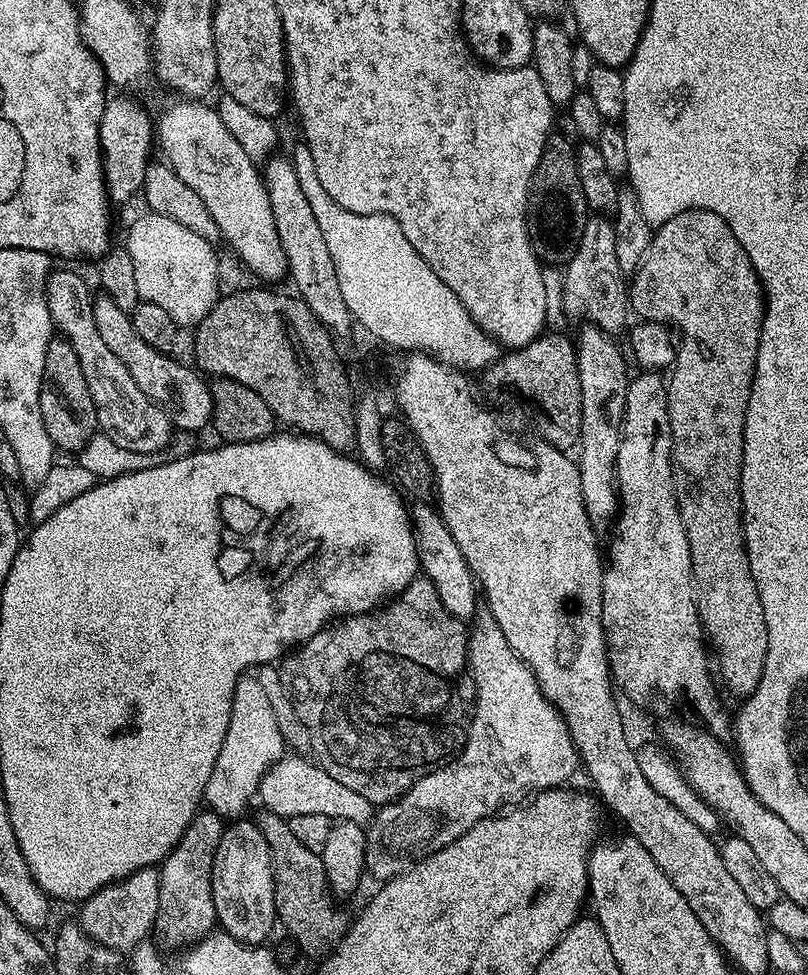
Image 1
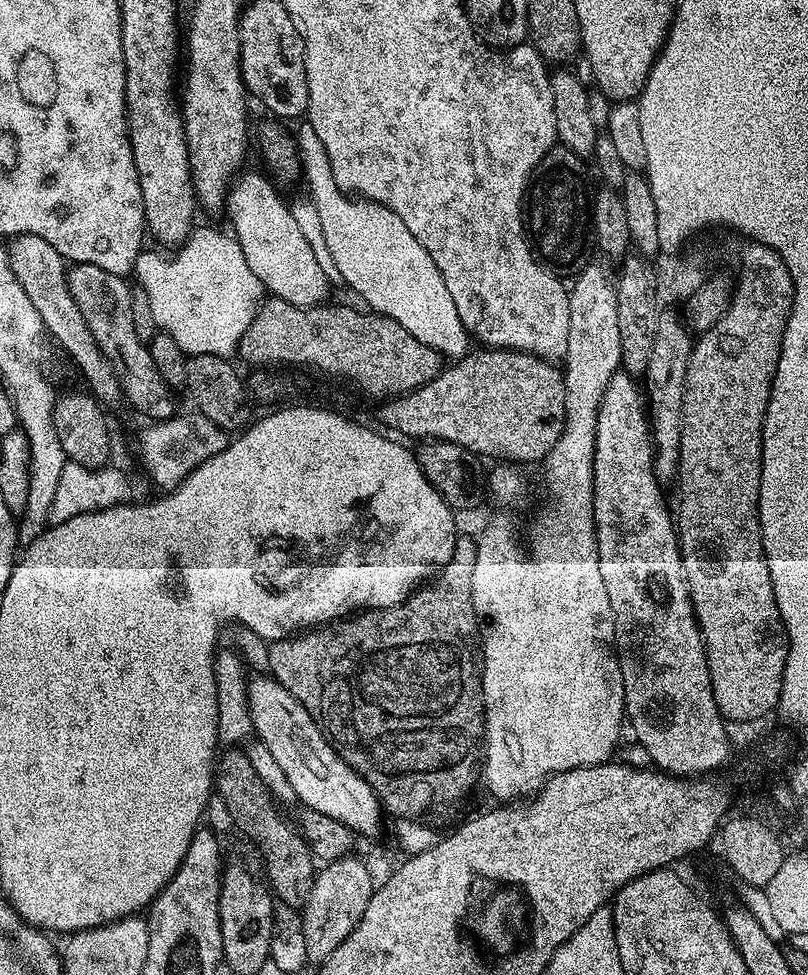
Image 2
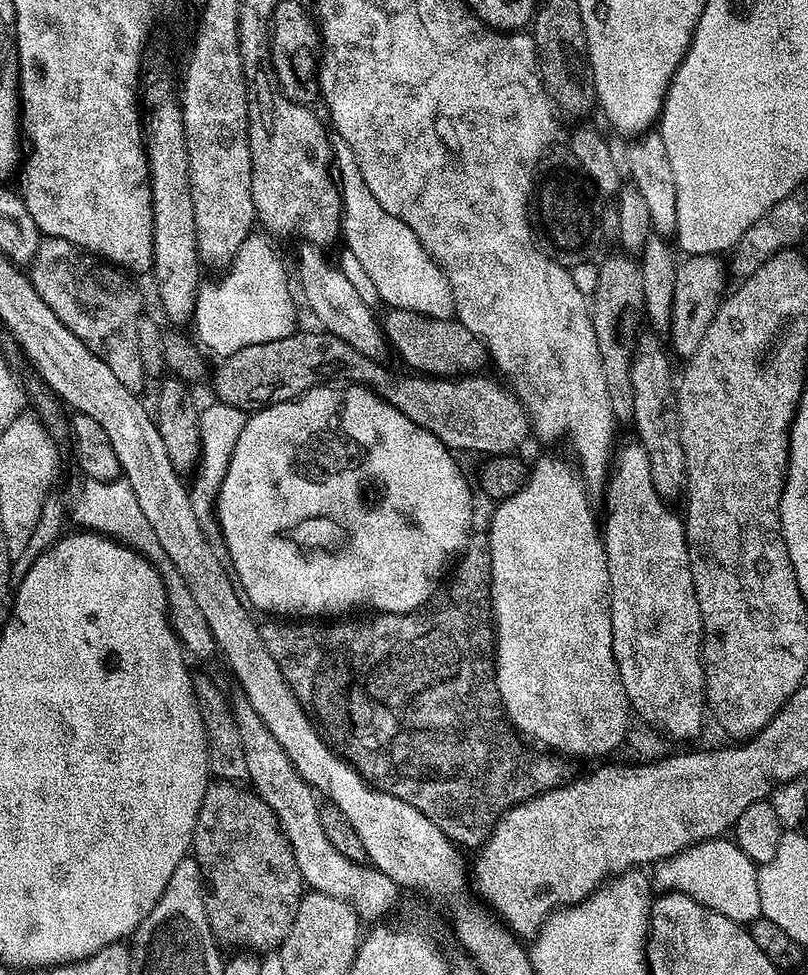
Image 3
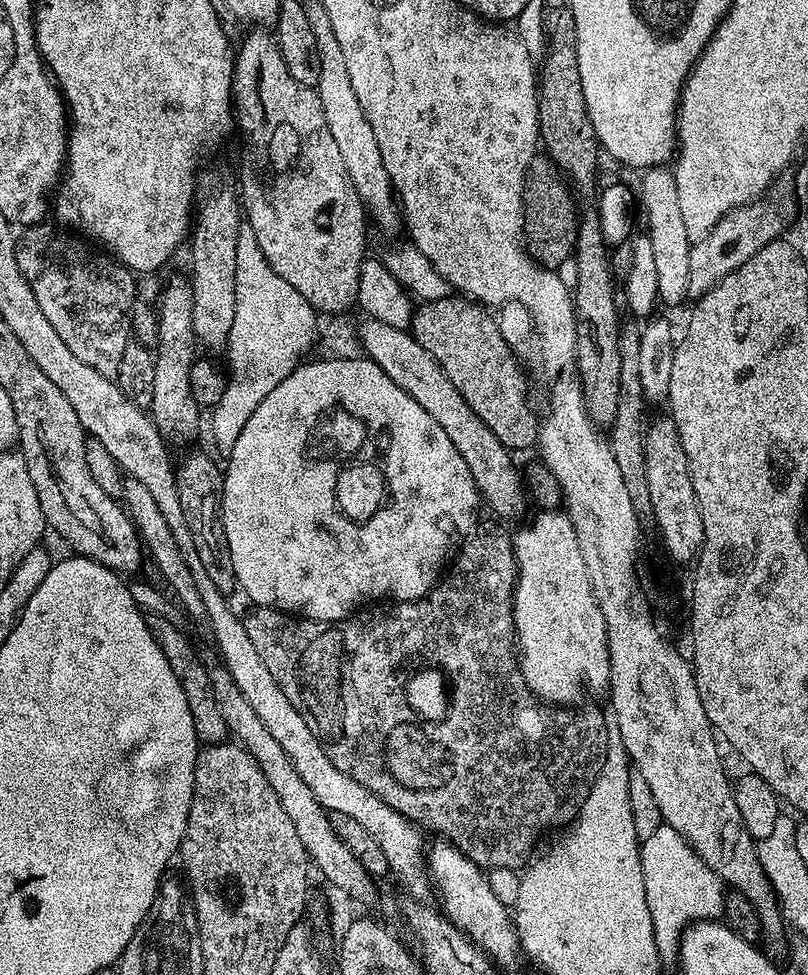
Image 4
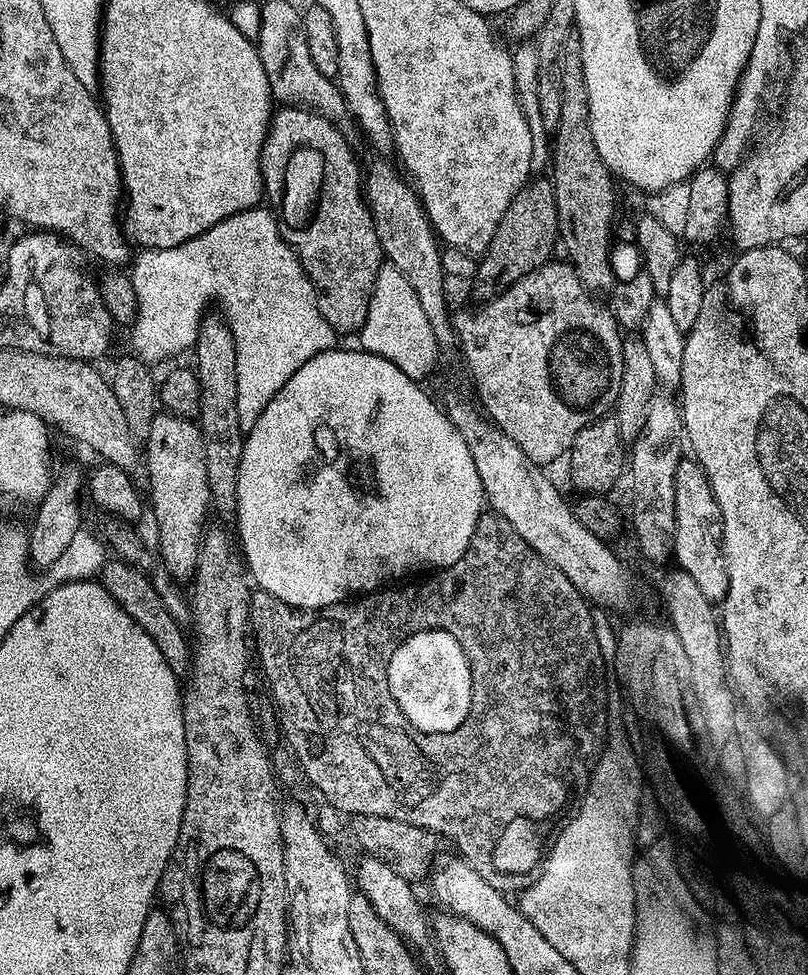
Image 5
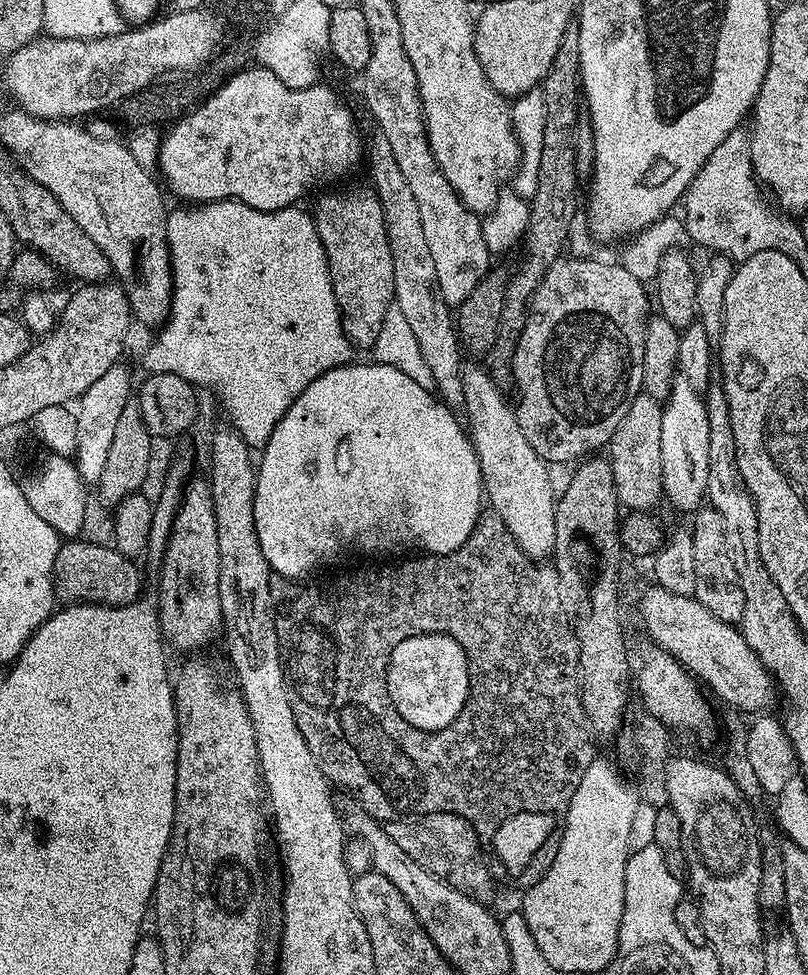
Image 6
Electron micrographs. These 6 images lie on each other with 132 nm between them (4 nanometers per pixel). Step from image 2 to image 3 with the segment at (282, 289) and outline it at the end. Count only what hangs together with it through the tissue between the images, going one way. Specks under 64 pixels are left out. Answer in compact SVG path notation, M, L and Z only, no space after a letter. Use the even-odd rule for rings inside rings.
M301 243L299 245L300 253L296 256L296 272L300 275L300 288L298 284L298 292L308 303L310 311L316 315L316 320L321 329L330 334L334 334L338 338L342 338L342 342L350 342L350 346L354 346L354 350L358 350L358 354L362 354L371 360L383 361L385 359L384 352L389 351L388 342L384 338L384 329L378 316L375 316L374 308L362 302L358 298L357 291L353 289L353 284L349 283L349 279L342 274L342 270L335 263L324 258L325 253L317 248L314 244Z

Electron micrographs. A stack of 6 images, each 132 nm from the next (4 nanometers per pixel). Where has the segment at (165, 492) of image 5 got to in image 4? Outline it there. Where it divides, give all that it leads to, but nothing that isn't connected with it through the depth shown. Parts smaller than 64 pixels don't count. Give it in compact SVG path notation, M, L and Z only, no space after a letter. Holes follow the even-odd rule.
M176 276L164 288L158 305L159 330L154 347L154 390L150 417L169 445L188 444L200 428L202 409L190 394L190 366L198 358L196 335L192 329L192 286Z

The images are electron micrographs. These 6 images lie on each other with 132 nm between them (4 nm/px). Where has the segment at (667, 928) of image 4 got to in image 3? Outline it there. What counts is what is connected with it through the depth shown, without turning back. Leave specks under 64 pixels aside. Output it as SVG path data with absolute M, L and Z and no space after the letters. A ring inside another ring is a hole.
M717 838L704 840L702 843L690 846L670 858L661 860L651 869L650 880L660 892L681 892L726 918L737 922L751 922L761 919L757 871L758 865L749 856L742 854L742 850L736 845L735 839Z

